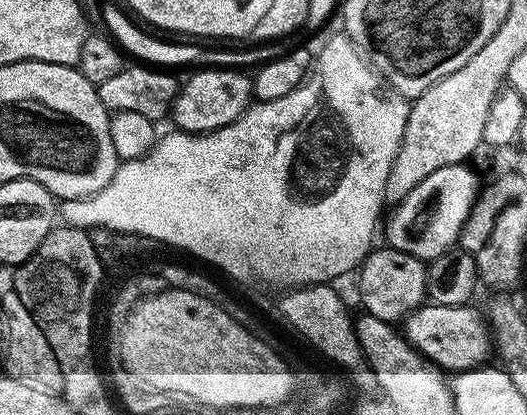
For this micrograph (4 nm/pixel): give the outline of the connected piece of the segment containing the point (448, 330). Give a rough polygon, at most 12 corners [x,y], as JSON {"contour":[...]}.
{"contour":[[423,303],[404,335],[447,373],[487,363],[488,324],[470,306]]}

